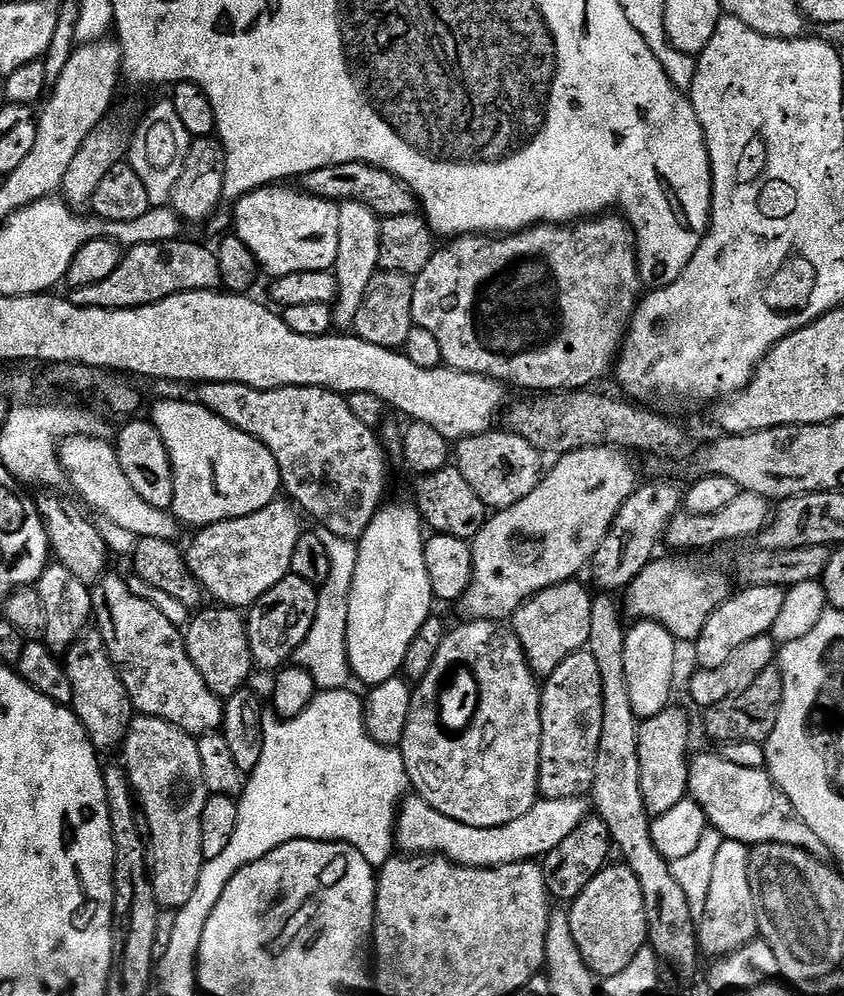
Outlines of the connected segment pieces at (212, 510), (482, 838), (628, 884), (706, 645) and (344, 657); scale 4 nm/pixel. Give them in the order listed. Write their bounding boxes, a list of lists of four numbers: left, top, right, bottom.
[[150,400,282,530],[396,794,590,868],[567,862,649,978],[694,586,785,668],[294,532,360,692]]

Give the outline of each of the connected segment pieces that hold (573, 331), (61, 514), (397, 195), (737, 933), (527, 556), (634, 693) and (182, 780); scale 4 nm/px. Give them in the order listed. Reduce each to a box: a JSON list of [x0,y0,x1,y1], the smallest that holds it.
[[412,214,642,394],[35,490,110,586],[302,160,418,218],[698,840,760,958],[458,446,636,621],[625,620,678,719],[122,715,210,910]]

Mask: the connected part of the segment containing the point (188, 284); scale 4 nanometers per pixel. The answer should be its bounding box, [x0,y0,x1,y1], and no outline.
[70,238,221,308]

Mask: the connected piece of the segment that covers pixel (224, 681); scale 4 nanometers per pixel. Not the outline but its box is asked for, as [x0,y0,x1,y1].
[184,606,254,698]

